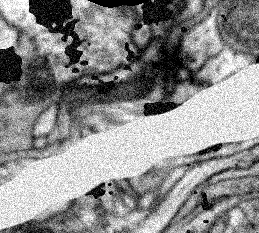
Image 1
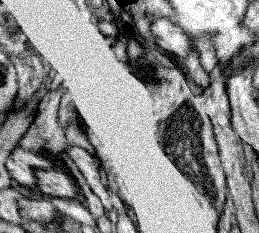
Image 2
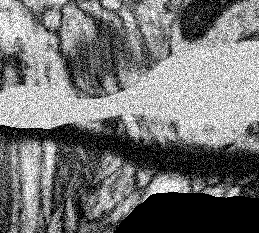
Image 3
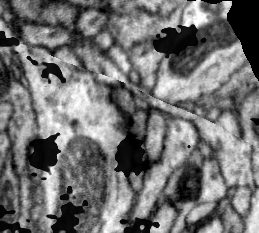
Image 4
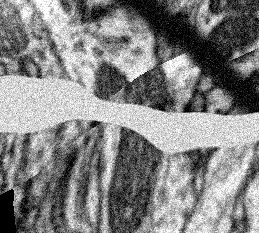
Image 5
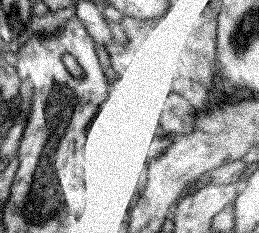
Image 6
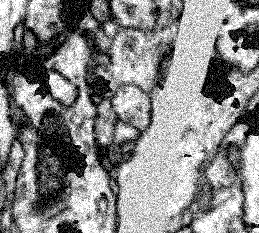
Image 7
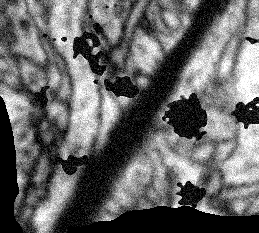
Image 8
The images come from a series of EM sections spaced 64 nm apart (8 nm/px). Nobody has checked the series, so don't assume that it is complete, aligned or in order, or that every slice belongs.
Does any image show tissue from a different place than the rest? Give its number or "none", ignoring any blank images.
1

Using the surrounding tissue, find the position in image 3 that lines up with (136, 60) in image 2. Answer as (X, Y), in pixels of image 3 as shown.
(102, 90)

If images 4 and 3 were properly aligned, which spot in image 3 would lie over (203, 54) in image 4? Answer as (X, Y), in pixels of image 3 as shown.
(214, 16)

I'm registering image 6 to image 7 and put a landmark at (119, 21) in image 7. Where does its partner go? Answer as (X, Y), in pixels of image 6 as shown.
(126, 12)

